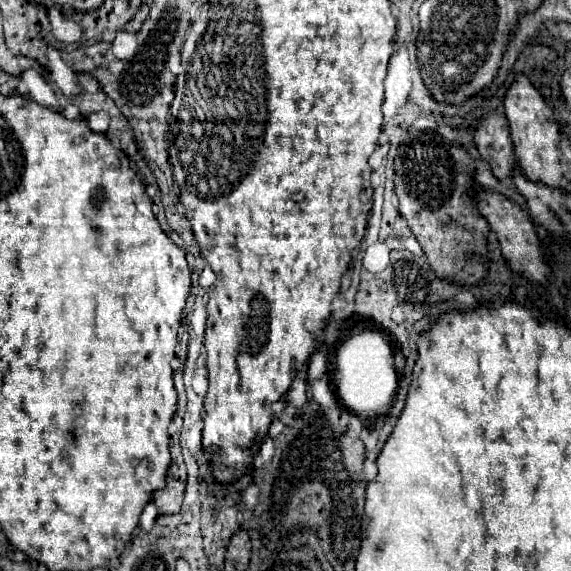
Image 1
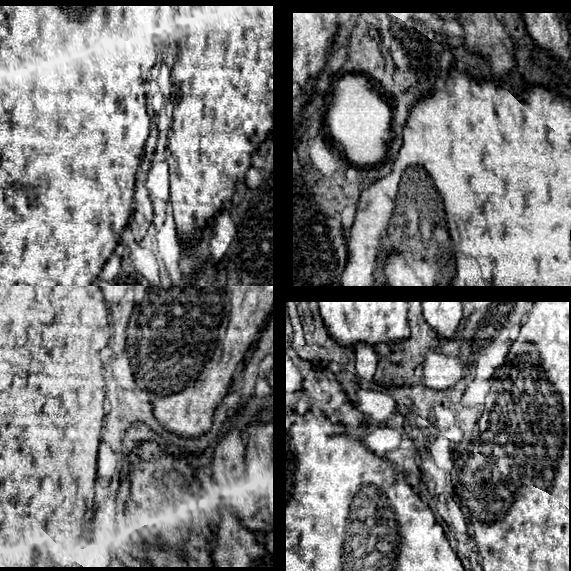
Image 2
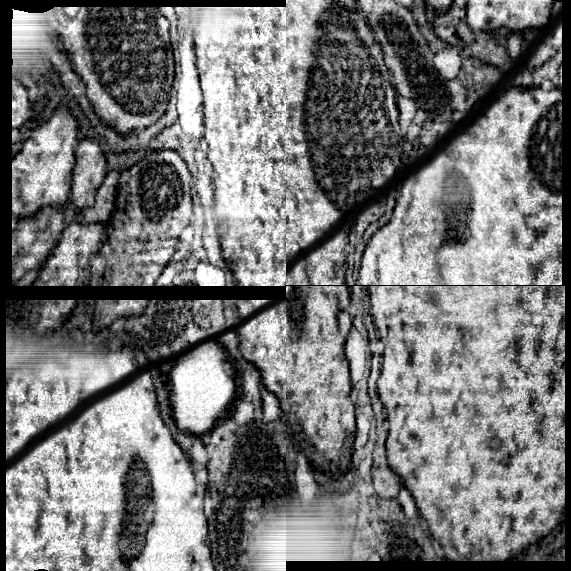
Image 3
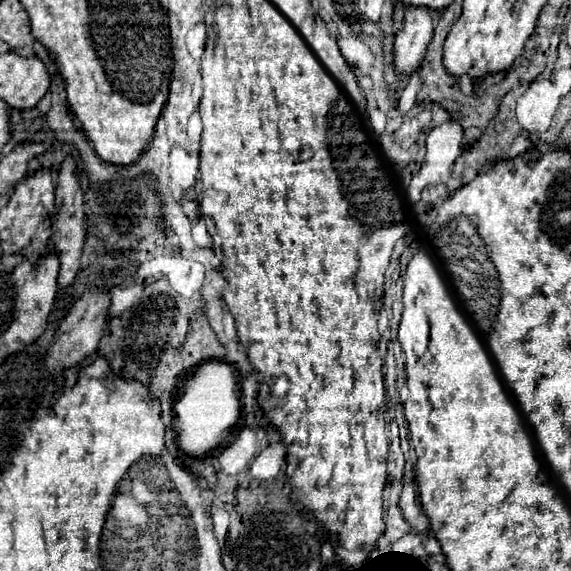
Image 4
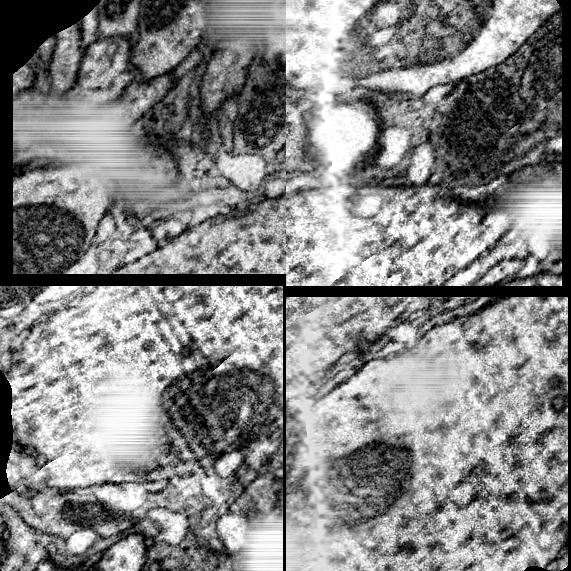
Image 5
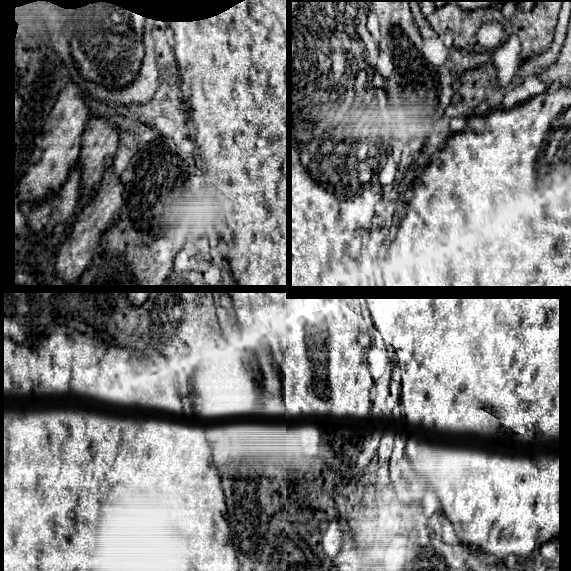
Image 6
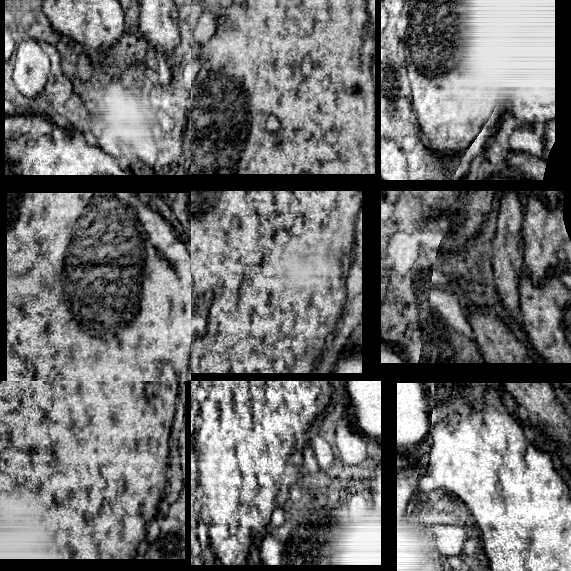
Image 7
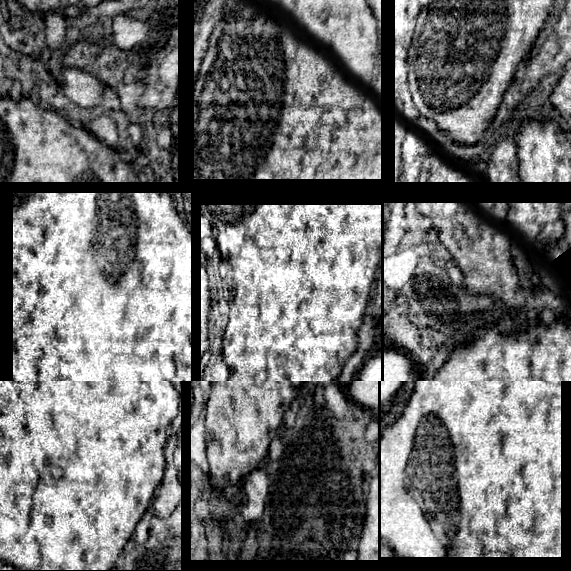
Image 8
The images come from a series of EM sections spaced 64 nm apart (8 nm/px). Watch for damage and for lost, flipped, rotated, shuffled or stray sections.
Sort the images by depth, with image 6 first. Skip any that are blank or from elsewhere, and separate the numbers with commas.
6, 1, 3, 8, 2, 5, 4, 7

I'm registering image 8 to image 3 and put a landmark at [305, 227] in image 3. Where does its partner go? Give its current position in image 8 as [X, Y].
[288, 218]

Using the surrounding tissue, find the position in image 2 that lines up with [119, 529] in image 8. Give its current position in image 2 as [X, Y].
[93, 249]

